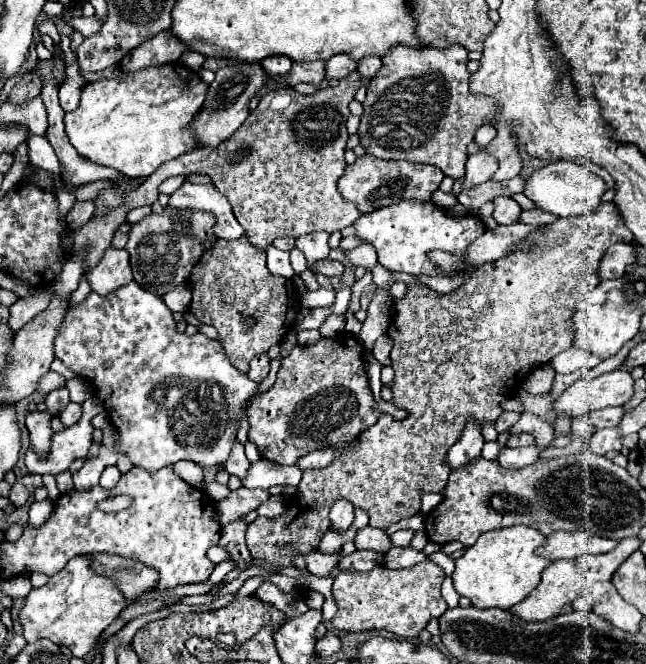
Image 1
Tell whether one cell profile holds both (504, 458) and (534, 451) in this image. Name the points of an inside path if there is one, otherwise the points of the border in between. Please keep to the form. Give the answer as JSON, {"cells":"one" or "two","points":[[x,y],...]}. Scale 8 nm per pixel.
{"cells":"one","points":[[511,459]]}

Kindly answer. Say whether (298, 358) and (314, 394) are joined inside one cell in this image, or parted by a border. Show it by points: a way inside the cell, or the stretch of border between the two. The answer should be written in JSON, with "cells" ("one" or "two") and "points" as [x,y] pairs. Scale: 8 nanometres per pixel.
{"cells":"one","points":[[308,391]]}

